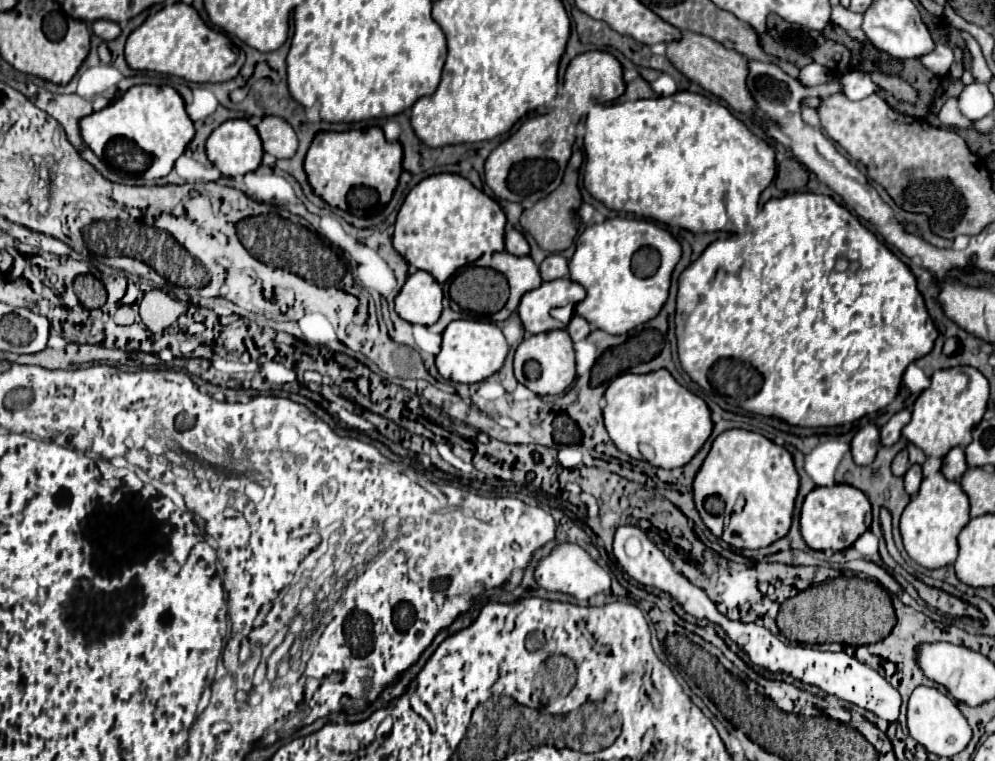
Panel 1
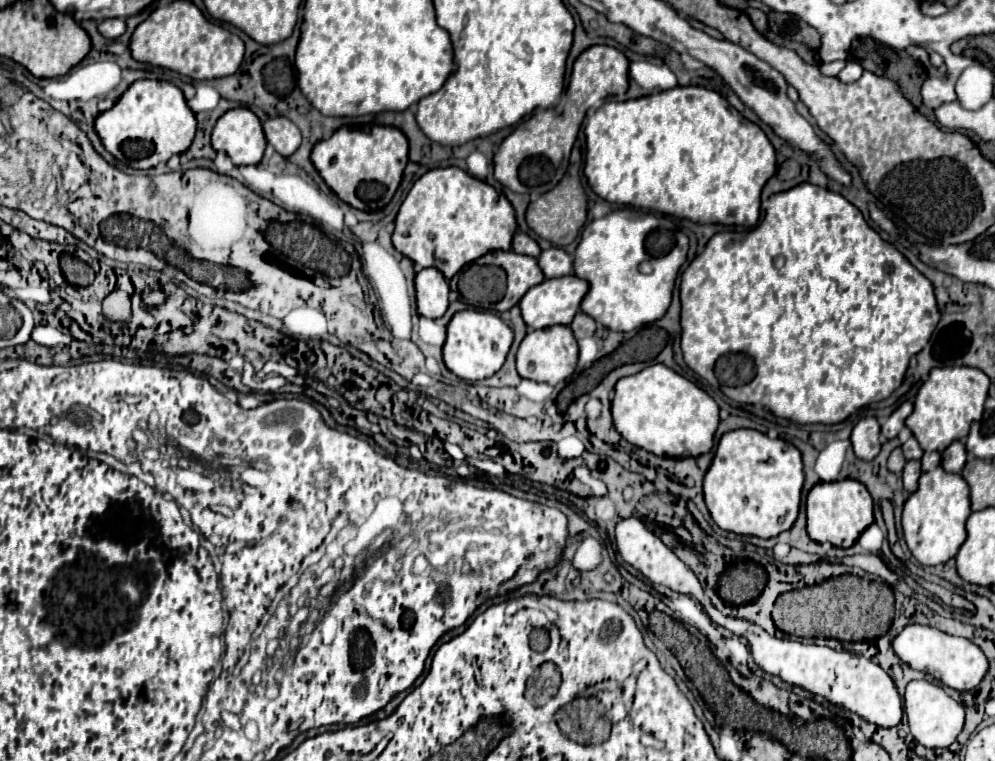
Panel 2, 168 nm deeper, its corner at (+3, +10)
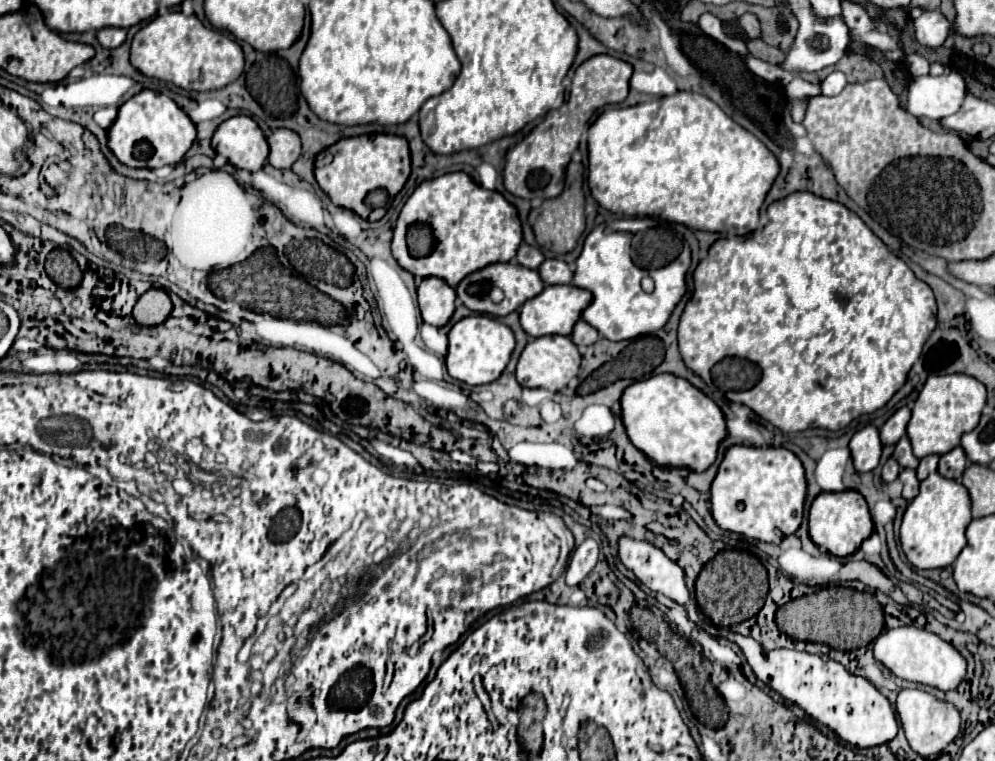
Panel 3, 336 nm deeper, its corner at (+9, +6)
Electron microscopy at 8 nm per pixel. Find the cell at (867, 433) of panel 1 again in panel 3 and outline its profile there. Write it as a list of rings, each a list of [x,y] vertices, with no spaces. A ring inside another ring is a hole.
[[[864,426],[850,440],[850,452],[856,472],[870,472],[878,466],[882,444],[878,438],[878,430],[874,426]]]

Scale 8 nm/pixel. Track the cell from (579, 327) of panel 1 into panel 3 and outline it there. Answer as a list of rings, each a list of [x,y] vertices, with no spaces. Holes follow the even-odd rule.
[[[578,320],[578,324],[574,326],[574,332],[570,334],[570,338],[576,346],[590,346],[600,338],[600,332],[596,328],[592,328],[590,324],[586,324],[584,320]]]

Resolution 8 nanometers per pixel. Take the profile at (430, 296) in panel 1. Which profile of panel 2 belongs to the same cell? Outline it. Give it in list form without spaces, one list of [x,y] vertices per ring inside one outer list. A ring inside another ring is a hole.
[[[424,268],[416,274],[418,314],[426,318],[440,318],[448,310],[450,286],[438,268]]]

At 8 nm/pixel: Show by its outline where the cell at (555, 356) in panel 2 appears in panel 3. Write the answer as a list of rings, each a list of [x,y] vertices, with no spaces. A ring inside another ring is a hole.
[[[540,336],[530,340],[516,364],[516,380],[520,386],[528,386],[528,388],[546,388],[550,392],[558,392],[560,388],[564,388],[580,370],[580,352],[574,346],[574,342],[568,336]]]

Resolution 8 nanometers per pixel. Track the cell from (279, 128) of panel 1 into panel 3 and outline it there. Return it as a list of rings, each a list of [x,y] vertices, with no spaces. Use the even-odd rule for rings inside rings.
[[[276,128],[268,136],[270,156],[268,162],[274,168],[290,168],[300,158],[300,136],[290,128]]]

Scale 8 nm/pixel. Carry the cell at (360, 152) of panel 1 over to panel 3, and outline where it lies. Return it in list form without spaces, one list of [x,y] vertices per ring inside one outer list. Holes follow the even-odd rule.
[[[362,134],[362,136],[342,138],[338,140],[338,144],[332,144],[326,152],[330,152],[332,162],[324,166],[316,166],[314,170],[320,188],[330,196],[330,200],[336,206],[348,208],[362,218],[370,216],[370,210],[364,204],[364,196],[370,190],[384,188],[388,196],[394,198],[410,176],[410,150],[408,150],[408,140],[404,136]]]

